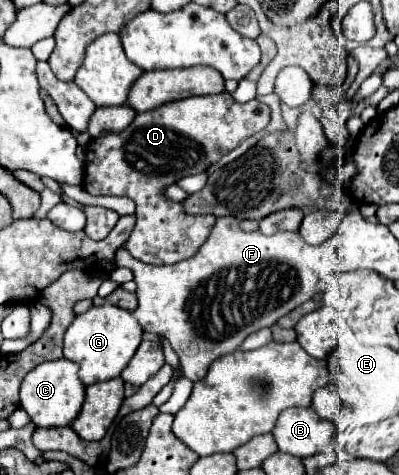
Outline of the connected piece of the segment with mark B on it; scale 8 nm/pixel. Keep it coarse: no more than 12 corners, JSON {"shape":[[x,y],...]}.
{"shape":[[311,407],[283,411],[273,429],[279,451],[323,453],[335,425]]}

